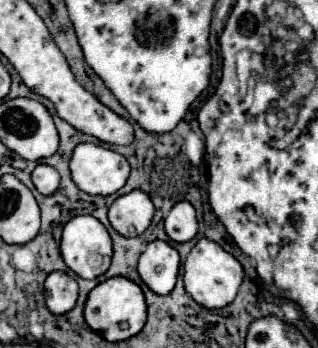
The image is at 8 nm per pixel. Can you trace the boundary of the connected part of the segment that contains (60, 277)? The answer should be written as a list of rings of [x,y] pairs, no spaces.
[[[51,272],[43,284],[45,304],[49,312],[55,316],[69,312],[75,306],[77,294],[79,294],[77,282],[71,276],[67,276],[65,272]]]

